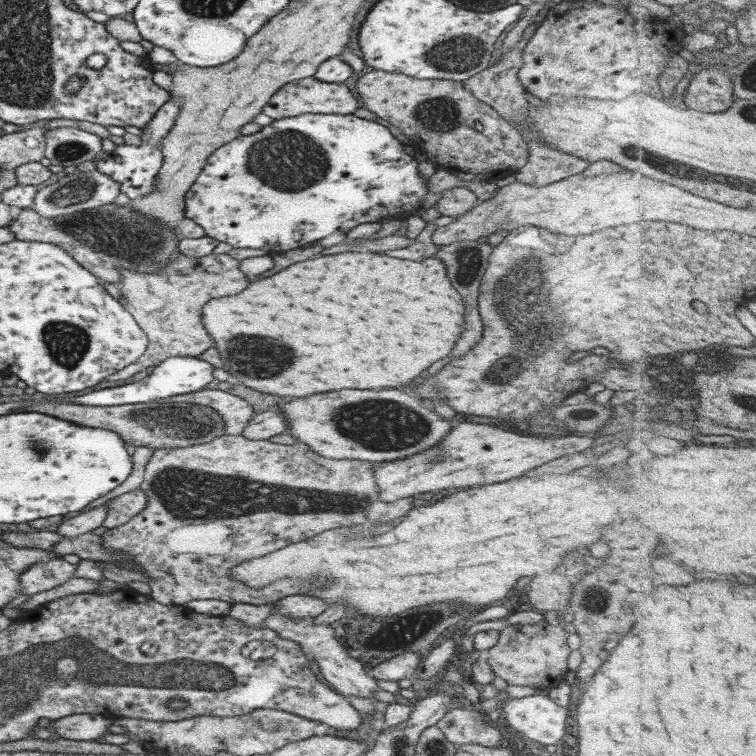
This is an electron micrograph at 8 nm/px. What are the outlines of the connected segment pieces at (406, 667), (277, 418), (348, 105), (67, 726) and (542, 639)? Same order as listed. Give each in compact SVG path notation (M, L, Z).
M405 652L393 656L371 668L366 673L375 680L403 680L410 679L416 673L422 655L417 652Z
M271 409L251 416L251 420L245 424L245 428L239 434L249 440L265 440L286 431L285 415L281 411Z
M308 77L292 81L285 84L280 90L275 91L268 99L267 104L261 107L261 112L265 116L272 118L272 120L277 120L285 117L299 116L303 113L353 114L358 106L358 99L355 99L345 84L325 83L313 77Z
M75 714L40 723L29 734L31 738L65 738L65 740L95 740L107 734L111 718L97 714Z
M545 619L533 624L507 625L499 631L497 643L487 649L485 660L493 674L508 685L549 690L555 688L568 671L566 660L571 651L566 644L568 636L561 626L552 626Z

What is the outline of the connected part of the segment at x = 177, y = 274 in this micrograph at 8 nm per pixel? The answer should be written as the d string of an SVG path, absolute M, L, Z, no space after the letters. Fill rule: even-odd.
M177 251L173 256L169 256L167 262L168 264L163 264L163 268L159 268L159 272L163 270L161 274L147 272L133 274L129 270L121 270L121 300L119 302L135 318L139 328L147 335L145 354L142 354L141 358L133 363L133 366L137 366L137 370L131 374L141 372L147 366L155 366L159 362L163 362L165 358L173 356L197 357L207 348L215 347L215 341L211 340L211 335L205 331L205 327L201 323L202 306L208 300L237 294L243 288L247 288L247 284L249 284L249 278L239 269L240 261L227 253L220 255L211 253L208 259L196 260Z

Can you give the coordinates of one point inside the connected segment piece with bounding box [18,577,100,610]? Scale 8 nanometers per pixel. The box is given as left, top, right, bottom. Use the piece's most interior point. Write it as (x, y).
(74, 585)

